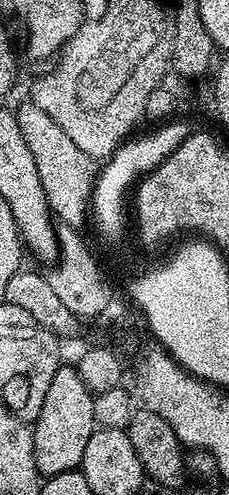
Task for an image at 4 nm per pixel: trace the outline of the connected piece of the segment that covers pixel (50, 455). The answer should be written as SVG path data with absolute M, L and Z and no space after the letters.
M64 363L58 371L54 371L54 379L50 379L50 388L46 390L46 399L42 399L42 411L38 411L36 420L31 426L34 463L41 478L47 479L54 475L79 470L82 455L86 455L86 443L90 443L90 435L98 428L94 419L93 396L86 383L82 383L75 364Z

